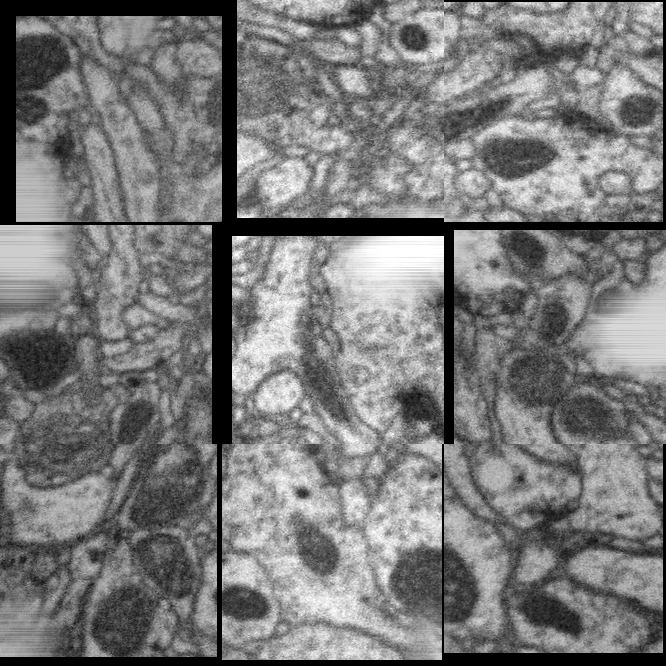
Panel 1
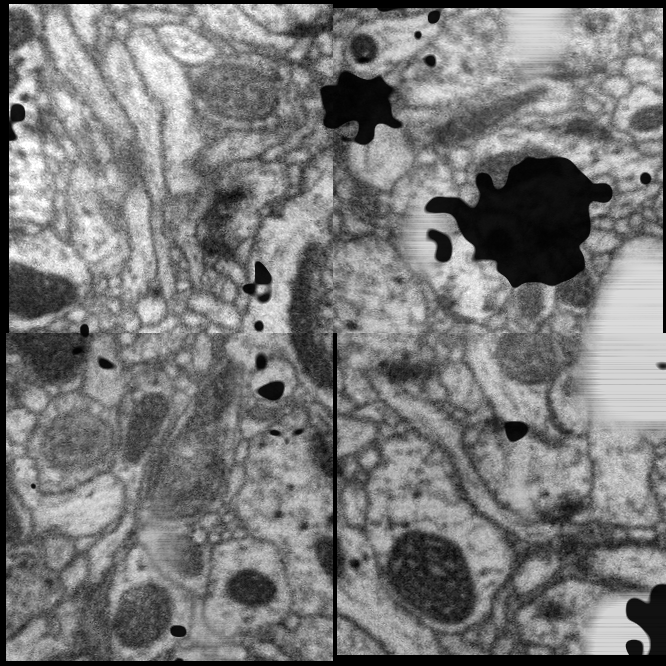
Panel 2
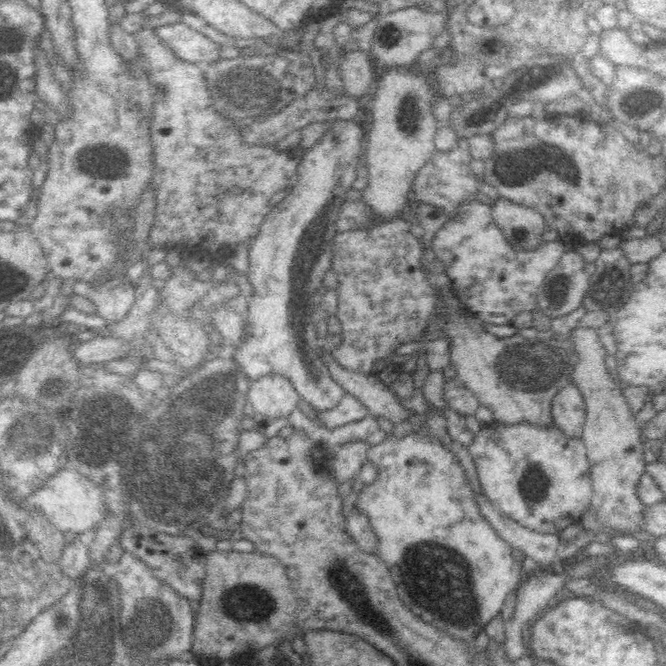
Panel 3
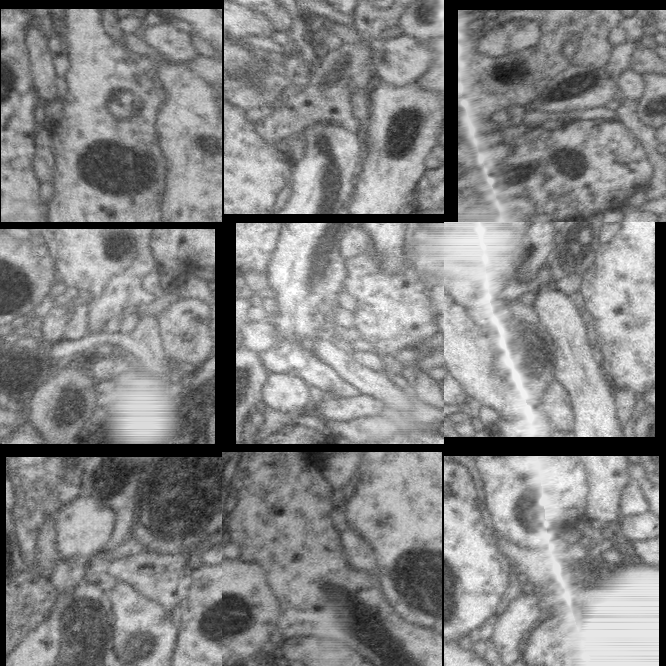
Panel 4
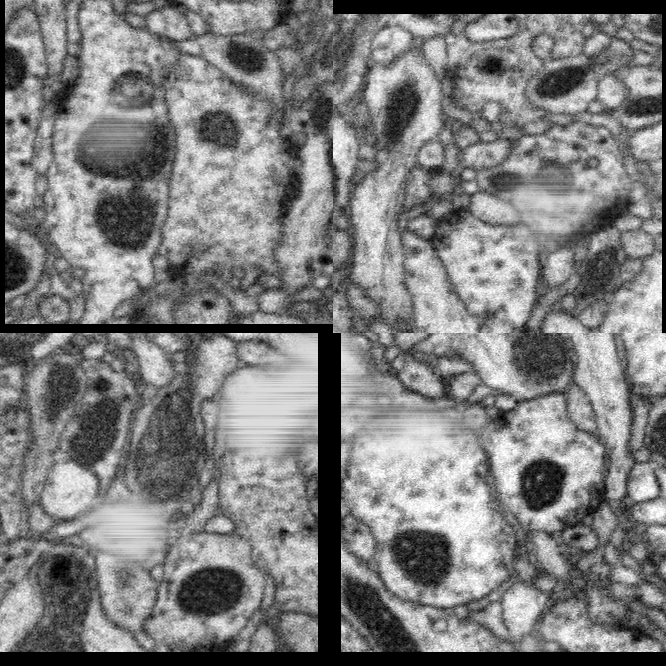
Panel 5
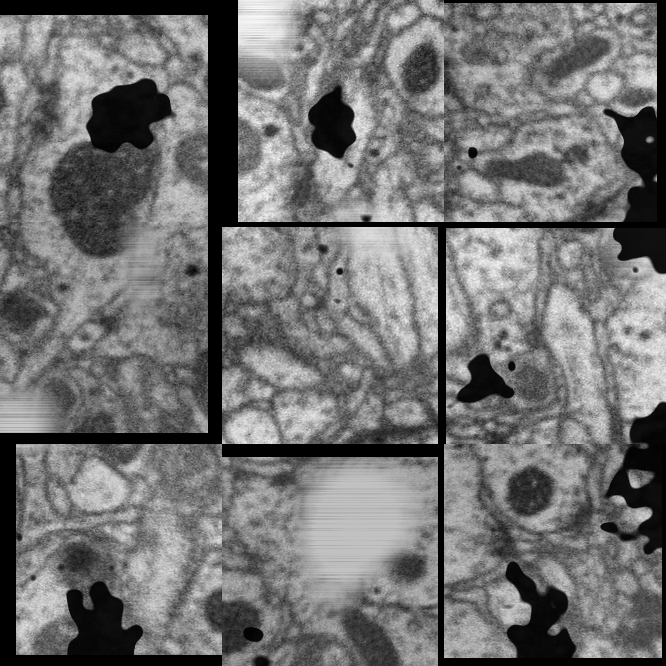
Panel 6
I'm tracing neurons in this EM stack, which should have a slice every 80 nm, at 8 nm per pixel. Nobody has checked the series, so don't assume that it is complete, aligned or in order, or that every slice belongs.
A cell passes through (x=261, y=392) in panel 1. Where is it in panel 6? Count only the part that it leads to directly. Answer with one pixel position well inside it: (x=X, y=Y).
(x=254, y=433)

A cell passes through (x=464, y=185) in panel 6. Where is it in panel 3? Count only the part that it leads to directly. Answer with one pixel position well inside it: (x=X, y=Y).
(x=522, y=227)

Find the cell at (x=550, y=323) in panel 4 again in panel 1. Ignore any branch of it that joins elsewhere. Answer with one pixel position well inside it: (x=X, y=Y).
(x=616, y=502)

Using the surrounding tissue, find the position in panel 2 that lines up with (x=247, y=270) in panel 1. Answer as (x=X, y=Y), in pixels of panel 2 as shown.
(x=241, y=242)

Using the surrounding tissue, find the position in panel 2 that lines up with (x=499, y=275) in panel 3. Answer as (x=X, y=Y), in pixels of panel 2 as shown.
(x=480, y=279)

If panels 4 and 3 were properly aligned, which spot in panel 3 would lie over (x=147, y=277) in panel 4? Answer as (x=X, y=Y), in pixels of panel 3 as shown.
(x=140, y=265)

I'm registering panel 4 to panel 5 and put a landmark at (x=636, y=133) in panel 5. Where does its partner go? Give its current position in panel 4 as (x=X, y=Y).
(x=657, y=127)

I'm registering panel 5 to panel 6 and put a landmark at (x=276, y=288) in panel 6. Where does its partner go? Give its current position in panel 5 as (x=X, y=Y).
(x=287, y=274)

